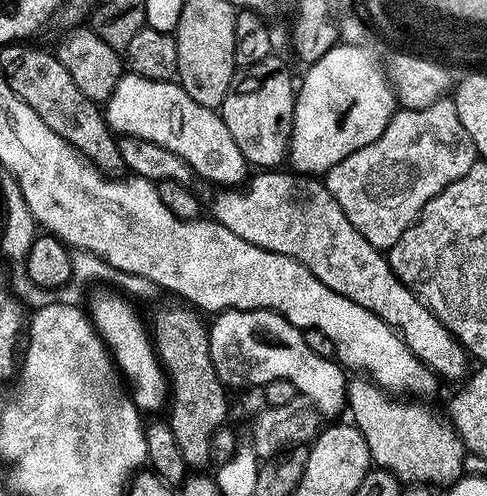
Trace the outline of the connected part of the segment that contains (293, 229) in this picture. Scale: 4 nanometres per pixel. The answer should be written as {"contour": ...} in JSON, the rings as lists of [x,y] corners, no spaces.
{"contour":[[[260,170],[243,190],[220,190],[211,215],[238,238],[254,246],[294,258],[330,290],[358,302],[382,322],[392,327],[404,345],[437,377],[448,380],[463,377],[465,349],[459,340],[413,292],[392,273],[385,253],[370,246],[362,234],[342,214],[323,179],[312,174],[287,170]]]}

